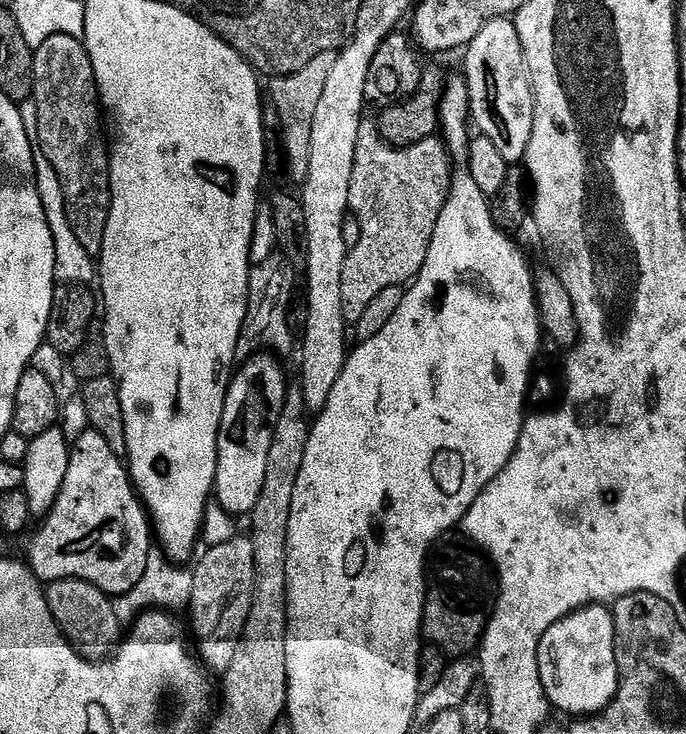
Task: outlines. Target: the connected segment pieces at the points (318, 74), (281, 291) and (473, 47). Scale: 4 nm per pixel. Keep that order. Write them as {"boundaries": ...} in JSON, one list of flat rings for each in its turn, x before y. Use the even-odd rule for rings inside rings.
{"boundaries":[[[337,53,318,54,318,58,310,58,302,70,289,76,278,76,271,81,270,98,274,106,278,106,280,119,279,131,284,132,282,147,288,157,288,175,293,181,302,182,310,170,310,138,314,135,314,114,318,110,318,98,322,98,322,90,334,71]],[[283,254,272,256,249,271,248,305,236,347,237,361,245,362,269,350,276,354,291,350,292,332,288,329,288,307,292,304,292,276,294,277,292,263]],[[512,18,486,22,478,30,478,38,469,42,464,56,463,79,468,81,471,119,478,127,479,135,490,138,502,158,509,166,521,163,534,130,534,106,532,82,528,78,528,69,524,67,524,51,516,21],[465,55,465,56,464,56]]]}

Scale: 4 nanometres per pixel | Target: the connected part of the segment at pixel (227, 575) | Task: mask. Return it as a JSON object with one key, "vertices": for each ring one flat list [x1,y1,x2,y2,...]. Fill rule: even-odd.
{"vertices":[[247,535,236,536,216,544,200,561,192,572,194,594,190,605,192,612,192,632,200,643,198,656,213,673,228,671,234,662,242,634,246,630,246,618,250,618,252,591,256,577,254,546]]}

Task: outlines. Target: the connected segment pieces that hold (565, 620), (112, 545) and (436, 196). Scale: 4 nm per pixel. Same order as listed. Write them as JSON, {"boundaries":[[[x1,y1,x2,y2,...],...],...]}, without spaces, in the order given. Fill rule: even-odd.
{"boundaries":[[[589,604,554,622,554,626,540,636,538,670,544,694,553,709,561,708,572,718,587,718,605,711,620,688,611,611,598,604]],[[86,431,74,441,71,449,66,482,62,482,62,490,52,511,43,517,41,524,44,525,32,540,30,567,36,579,41,582,85,580,98,586,107,596,115,598,134,590,146,571,146,558,154,550,154,532,150,527,150,517,133,485,125,461,114,454,114,450,110,450,102,434]],[[361,123,360,129,358,130,358,142,354,150,354,174,350,178,350,198,348,199,350,214,358,220,358,225,361,227,361,241,353,248,348,249,348,256,344,259,344,265,342,266,342,314,349,325,356,325,358,318,362,318,364,311,370,307,370,302,374,302,374,298,378,298,378,294,382,294,382,290,407,285,407,280,419,270,420,259,422,259,423,256,425,259,426,246,431,245,432,239,434,238,434,226,438,226,438,218,442,214,442,210,448,201,453,171,454,161,443,139,433,138,418,142,414,146,396,148,392,144,381,140,380,129,375,123]]]}

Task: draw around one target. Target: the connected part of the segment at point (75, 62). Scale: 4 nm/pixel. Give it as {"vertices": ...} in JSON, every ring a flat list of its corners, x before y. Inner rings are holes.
{"vertices":[[54,34,54,38,46,38,42,46,34,49,32,61,31,99,36,101,38,110,34,140,38,151,50,158,50,166,54,166,62,182,70,230,74,230,78,242,82,242,82,247,96,258,106,238,112,187,108,161,110,144,106,139,106,124,102,119,94,66,83,39,70,34]]}

